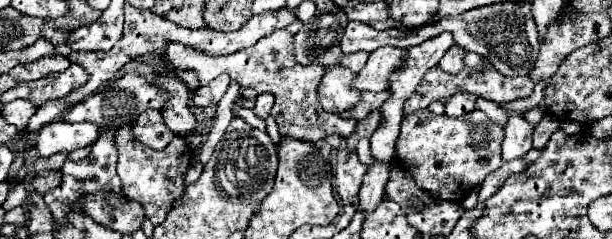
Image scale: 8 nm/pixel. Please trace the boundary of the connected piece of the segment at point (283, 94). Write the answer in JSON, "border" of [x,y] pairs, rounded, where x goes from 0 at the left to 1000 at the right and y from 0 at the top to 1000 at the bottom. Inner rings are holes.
{"border":[[[454,126],[422,167],[422,184],[402,209],[382,218],[376,234],[353,234],[353,243],[337,234],[330,218],[317,218],[317,201],[304,201],[297,184],[278,184],[268,251],[284,268],[288,285],[320,301],[330,360],[350,335],[353,318],[359,318],[363,301],[373,301],[376,326],[392,351],[392,368],[415,368],[418,385],[444,385],[451,402],[451,427],[444,444],[444,485],[451,494],[461,569],[503,586],[503,594],[520,594],[539,561],[556,561],[559,577],[569,577],[582,536],[582,502],[578,494],[562,502],[549,477],[533,469],[520,435],[516,368],[520,368],[520,335],[529,310],[529,285],[523,268],[490,276],[477,234],[477,167],[480,159],[471,126]]]}

